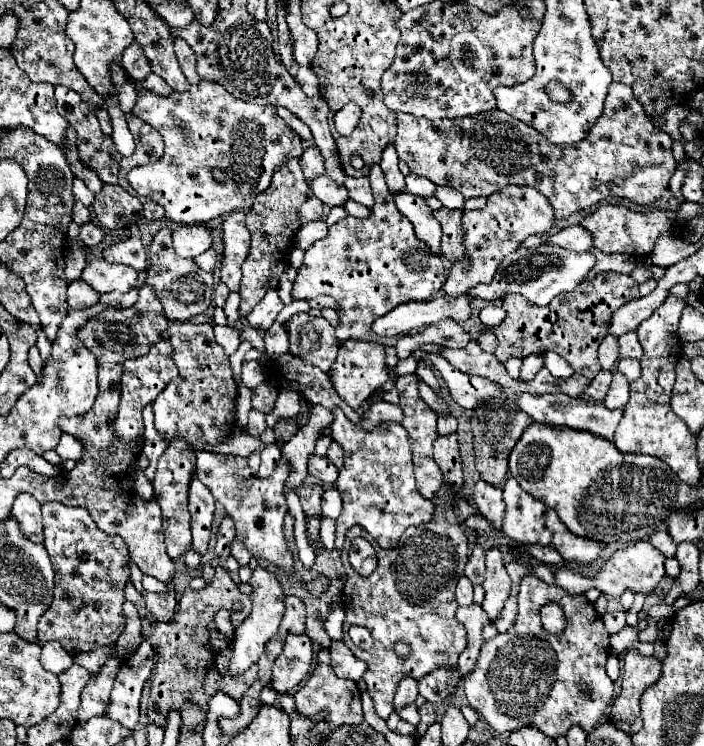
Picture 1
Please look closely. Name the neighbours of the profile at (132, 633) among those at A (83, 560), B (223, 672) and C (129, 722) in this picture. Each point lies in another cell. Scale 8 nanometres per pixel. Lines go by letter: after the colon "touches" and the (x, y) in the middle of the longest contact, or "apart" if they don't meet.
A: touches (124, 623)
B: touches (138, 615)
C: touches (133, 651)

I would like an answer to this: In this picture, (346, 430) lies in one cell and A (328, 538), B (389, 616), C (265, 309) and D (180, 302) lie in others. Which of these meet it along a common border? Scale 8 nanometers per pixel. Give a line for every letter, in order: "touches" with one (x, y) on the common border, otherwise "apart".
A: touches (335, 534)
B: touches (400, 536)
C: apart
D: apart

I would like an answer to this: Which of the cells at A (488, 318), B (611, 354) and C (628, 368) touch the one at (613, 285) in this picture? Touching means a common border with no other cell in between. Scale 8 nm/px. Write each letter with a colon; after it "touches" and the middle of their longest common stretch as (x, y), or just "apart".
A: touches (504, 311)
B: touches (597, 351)
C: apart

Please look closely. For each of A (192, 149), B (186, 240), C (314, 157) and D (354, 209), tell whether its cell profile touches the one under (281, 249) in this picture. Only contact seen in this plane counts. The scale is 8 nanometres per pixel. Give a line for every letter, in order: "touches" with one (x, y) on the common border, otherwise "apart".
A: touches (270, 181)
B: apart
C: touches (302, 171)
D: apart

